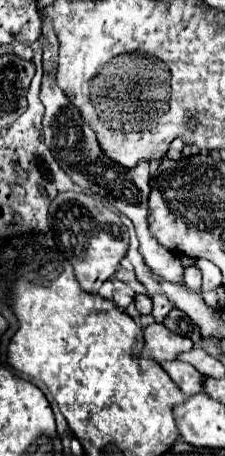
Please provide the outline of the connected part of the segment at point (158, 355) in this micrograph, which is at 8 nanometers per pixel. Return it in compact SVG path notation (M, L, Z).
M152 323L144 327L144 339L146 345L142 355L154 359L156 363L174 361L182 351L190 351L194 347L194 343L188 337L180 337L160 323Z

